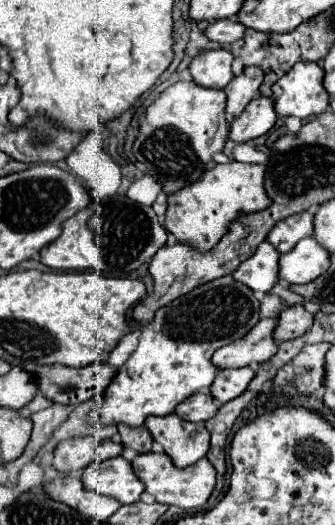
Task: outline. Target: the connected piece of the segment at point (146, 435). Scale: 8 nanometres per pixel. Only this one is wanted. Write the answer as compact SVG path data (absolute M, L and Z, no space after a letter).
M118 426L118 432L122 436L124 446L130 446L130 448L138 450L140 454L152 450L152 434L148 432L146 426L140 426L136 430L132 430L130 426Z

